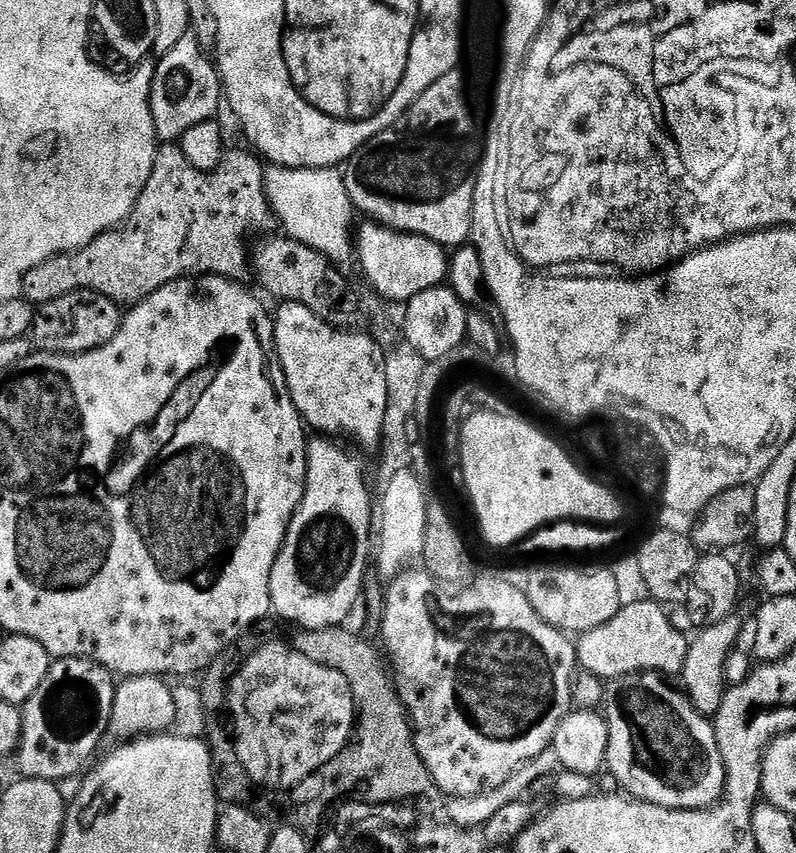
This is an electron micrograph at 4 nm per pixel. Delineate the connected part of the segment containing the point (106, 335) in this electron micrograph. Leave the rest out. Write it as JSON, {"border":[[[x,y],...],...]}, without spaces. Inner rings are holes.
{"border":[[[83,288],[70,294],[62,294],[62,298],[54,298],[54,302],[39,305],[32,317],[30,340],[42,352],[89,352],[101,348],[106,342],[110,342],[110,338],[114,338],[121,319],[121,305],[102,294]]]}

